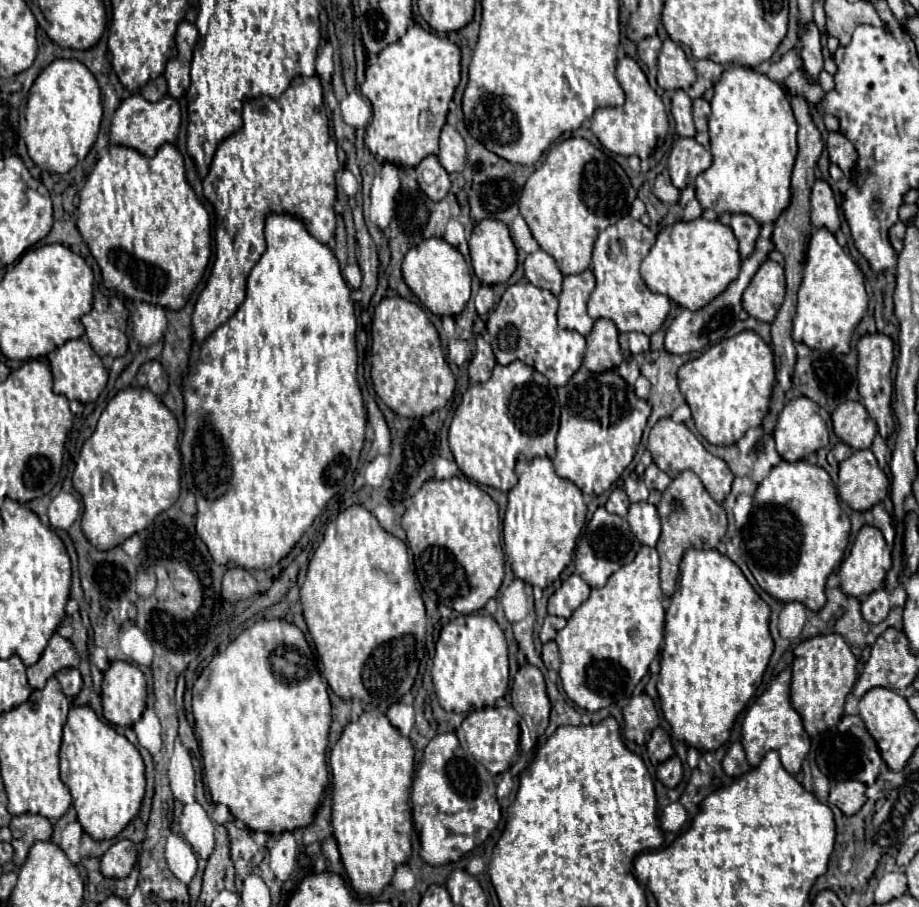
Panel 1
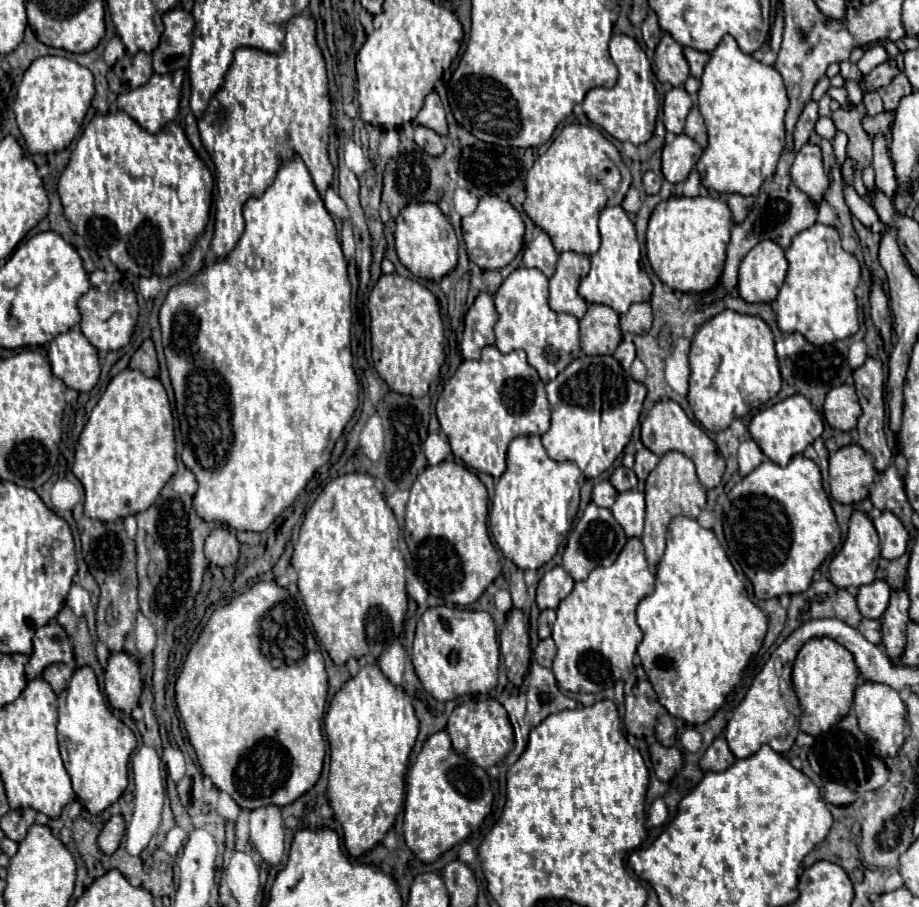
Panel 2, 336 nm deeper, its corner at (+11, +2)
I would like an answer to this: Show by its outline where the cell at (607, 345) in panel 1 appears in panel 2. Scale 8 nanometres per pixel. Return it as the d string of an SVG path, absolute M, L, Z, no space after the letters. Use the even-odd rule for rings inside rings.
M590 304L586 316L580 320L582 352L586 352L586 354L614 354L620 340L622 340L622 332L620 332L618 312L614 312L612 308L604 306L604 304Z

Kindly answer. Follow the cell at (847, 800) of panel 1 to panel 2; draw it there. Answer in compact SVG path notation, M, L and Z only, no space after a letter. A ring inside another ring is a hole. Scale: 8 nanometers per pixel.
M830 782L824 788L824 800L830 804L836 804L836 806L846 806L846 804L852 804L856 800L856 792L844 784Z

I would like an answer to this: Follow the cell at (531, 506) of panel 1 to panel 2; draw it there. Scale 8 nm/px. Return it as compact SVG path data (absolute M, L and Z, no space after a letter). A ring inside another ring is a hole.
M520 436L512 440L512 444L508 446L506 464L508 468L496 484L496 494L490 508L490 532L498 548L502 550L502 554L510 558L518 568L536 570L552 560L552 556L558 552L560 542L572 528L572 522L578 512L578 502L580 502L578 480L582 472L572 460L564 460L564 462L552 460L540 442L540 436Z

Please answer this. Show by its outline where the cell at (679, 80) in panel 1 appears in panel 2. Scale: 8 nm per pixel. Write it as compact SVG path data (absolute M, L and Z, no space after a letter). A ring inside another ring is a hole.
M664 34L660 44L656 46L654 74L660 82L668 82L672 86L682 86L690 76L682 46L670 34Z

